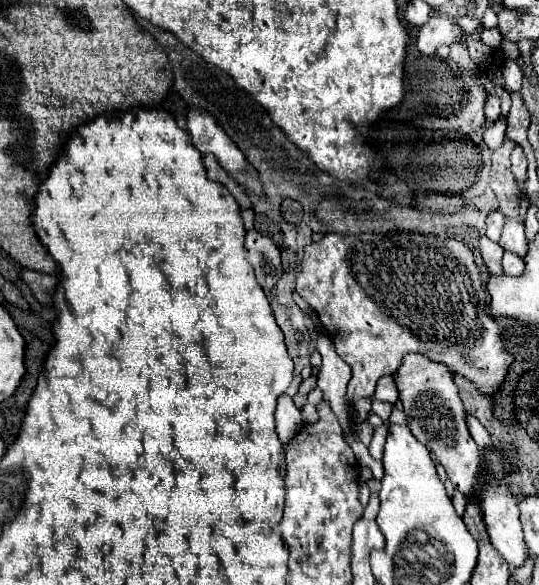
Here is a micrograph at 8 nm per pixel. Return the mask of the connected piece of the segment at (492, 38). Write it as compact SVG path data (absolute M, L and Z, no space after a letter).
M481 28L479 36L481 36L481 42L483 42L483 44L491 46L493 50L499 50L503 36L501 36L501 32L499 32L497 28L493 28L493 30L485 30L485 28Z

